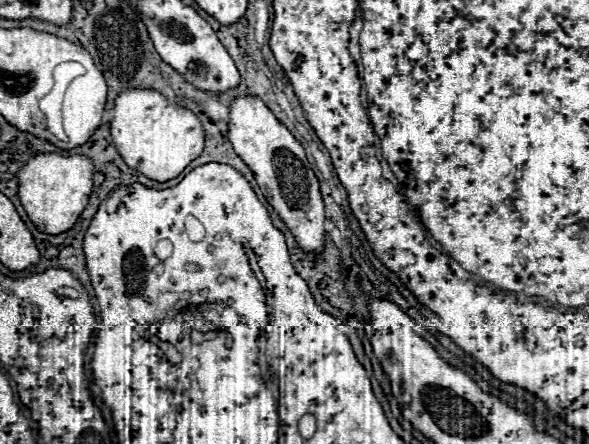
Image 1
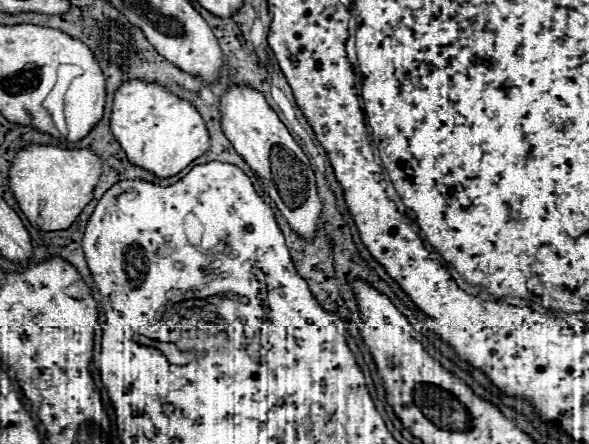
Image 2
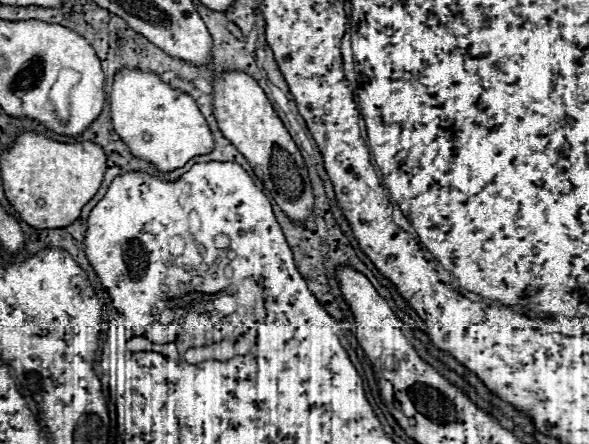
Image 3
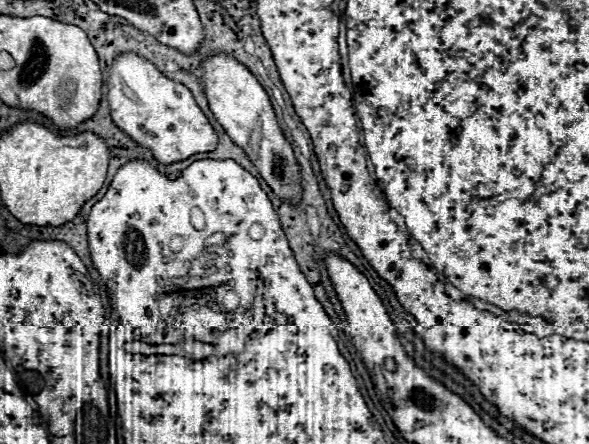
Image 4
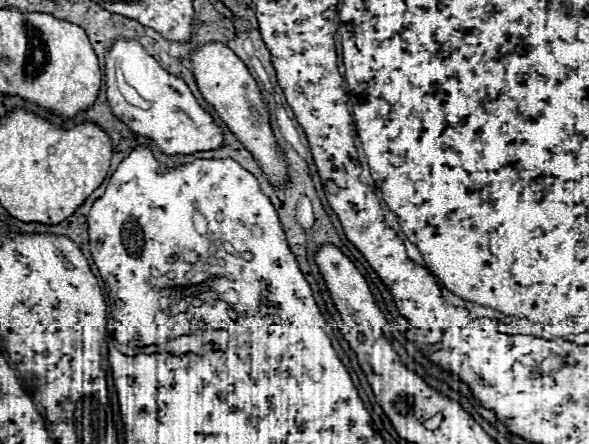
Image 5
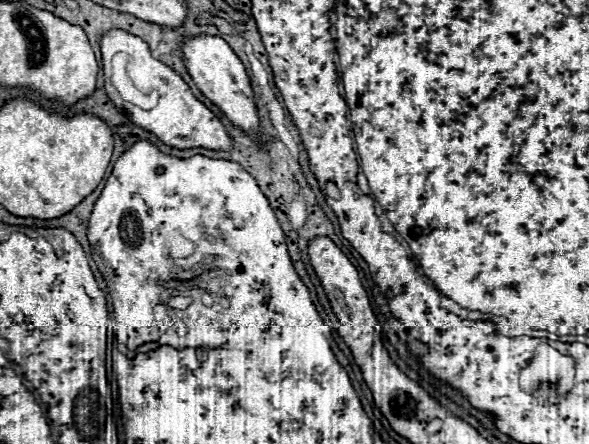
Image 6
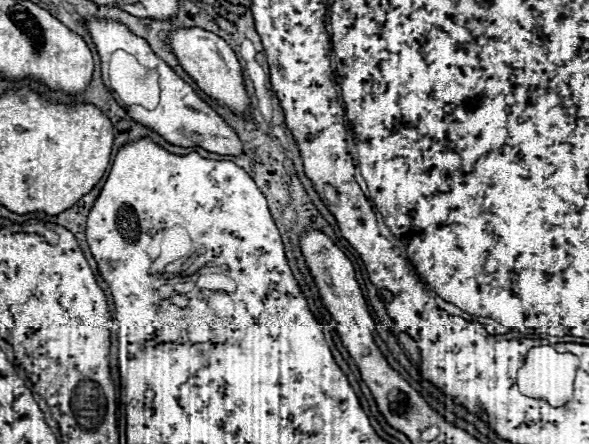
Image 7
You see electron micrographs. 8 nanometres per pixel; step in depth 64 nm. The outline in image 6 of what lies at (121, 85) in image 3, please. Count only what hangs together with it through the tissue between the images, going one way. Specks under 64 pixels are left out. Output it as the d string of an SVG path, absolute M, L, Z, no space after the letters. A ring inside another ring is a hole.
M110 30L102 36L100 40L100 50L102 50L102 68L104 68L104 86L106 86L106 94L110 96L110 100L116 104L116 108L120 108L120 112L124 112L128 116L128 120L132 124L136 124L138 128L144 128L146 132L154 134L160 142L164 142L166 146L178 148L178 150L192 150L192 148L206 148L206 150L230 150L232 148L232 140L226 134L226 128L222 126L222 122L192 94L192 90L188 88L188 84L174 72L170 70L166 64L162 64L160 60L156 60L148 48L148 44L144 40L140 40L138 36L132 36L124 30ZM124 52L128 54L128 66L132 68L132 80L136 82L136 88L144 88L144 94L160 94L160 102L156 108L152 110L140 110L132 104L126 104L118 90L112 86L110 76L112 76L112 56Z

